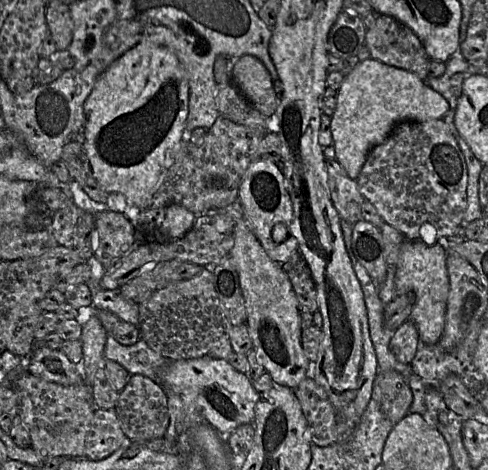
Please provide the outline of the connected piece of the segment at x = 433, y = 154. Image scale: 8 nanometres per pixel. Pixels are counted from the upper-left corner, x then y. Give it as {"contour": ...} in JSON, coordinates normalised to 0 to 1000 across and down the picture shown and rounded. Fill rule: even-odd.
{"contour":[[[908,253],[811,264],[793,296],[756,323],[730,387],[742,417],[770,443],[783,466],[820,491],[834,511],[861,511],[883,523],[947,481],[957,445],[957,351],[934,296]]]}

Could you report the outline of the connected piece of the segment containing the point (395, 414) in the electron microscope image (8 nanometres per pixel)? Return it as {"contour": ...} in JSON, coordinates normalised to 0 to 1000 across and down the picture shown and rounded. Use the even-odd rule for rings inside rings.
{"contour":[[[779,787],[766,809],[762,843],[805,904],[836,879],[846,840],[834,806],[809,787]]]}

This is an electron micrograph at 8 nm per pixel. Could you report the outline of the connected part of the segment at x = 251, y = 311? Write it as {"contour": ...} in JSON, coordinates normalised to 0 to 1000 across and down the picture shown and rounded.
{"contour":[[[490,430],[451,453],[471,460],[480,472],[480,521],[469,540],[482,566],[498,623],[508,698],[529,760],[561,819],[602,830],[637,794],[639,770],[629,762],[617,732],[619,696],[615,657],[598,606],[574,562],[555,553],[502,468]]]}

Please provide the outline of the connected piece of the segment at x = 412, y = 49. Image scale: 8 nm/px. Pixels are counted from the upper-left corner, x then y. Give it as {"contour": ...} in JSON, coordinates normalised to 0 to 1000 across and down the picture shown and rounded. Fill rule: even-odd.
{"contour":[[[773,30],[766,55],[750,64],[748,94],[758,123],[842,153],[873,172],[883,126],[857,77],[830,51]]]}

